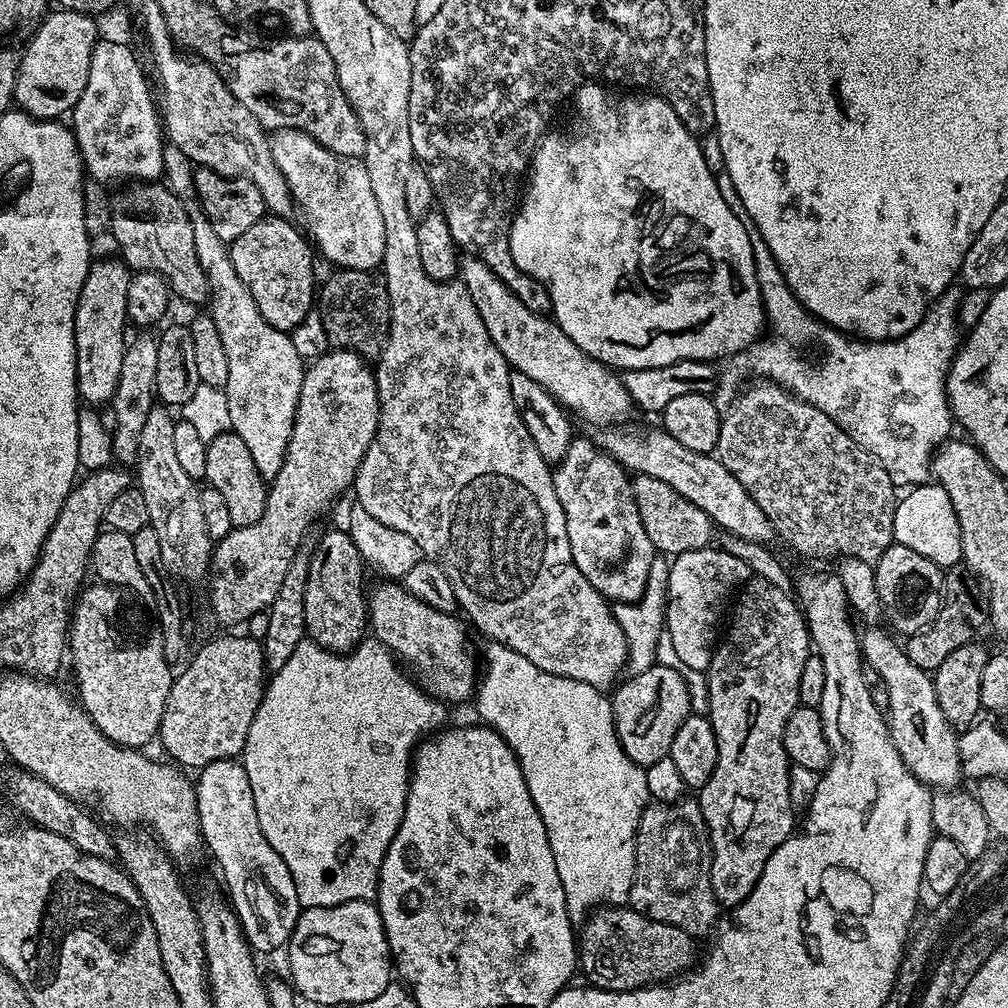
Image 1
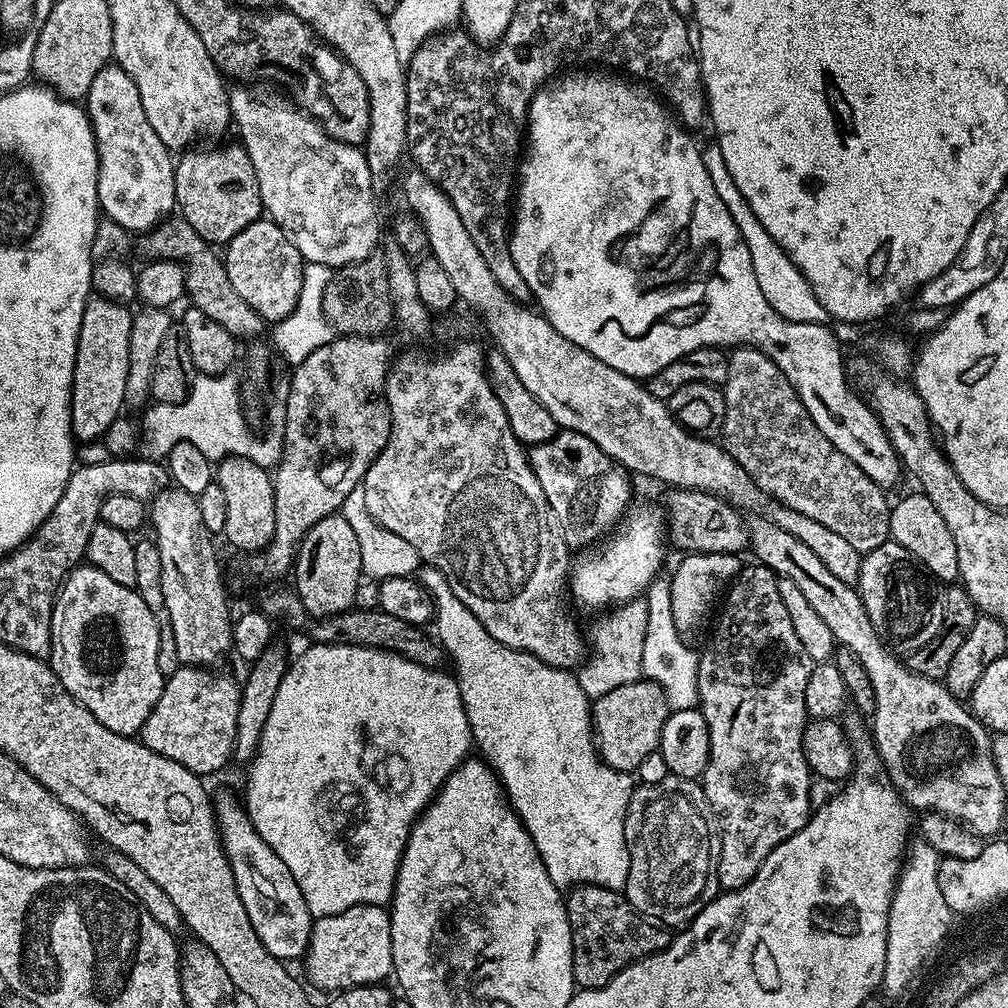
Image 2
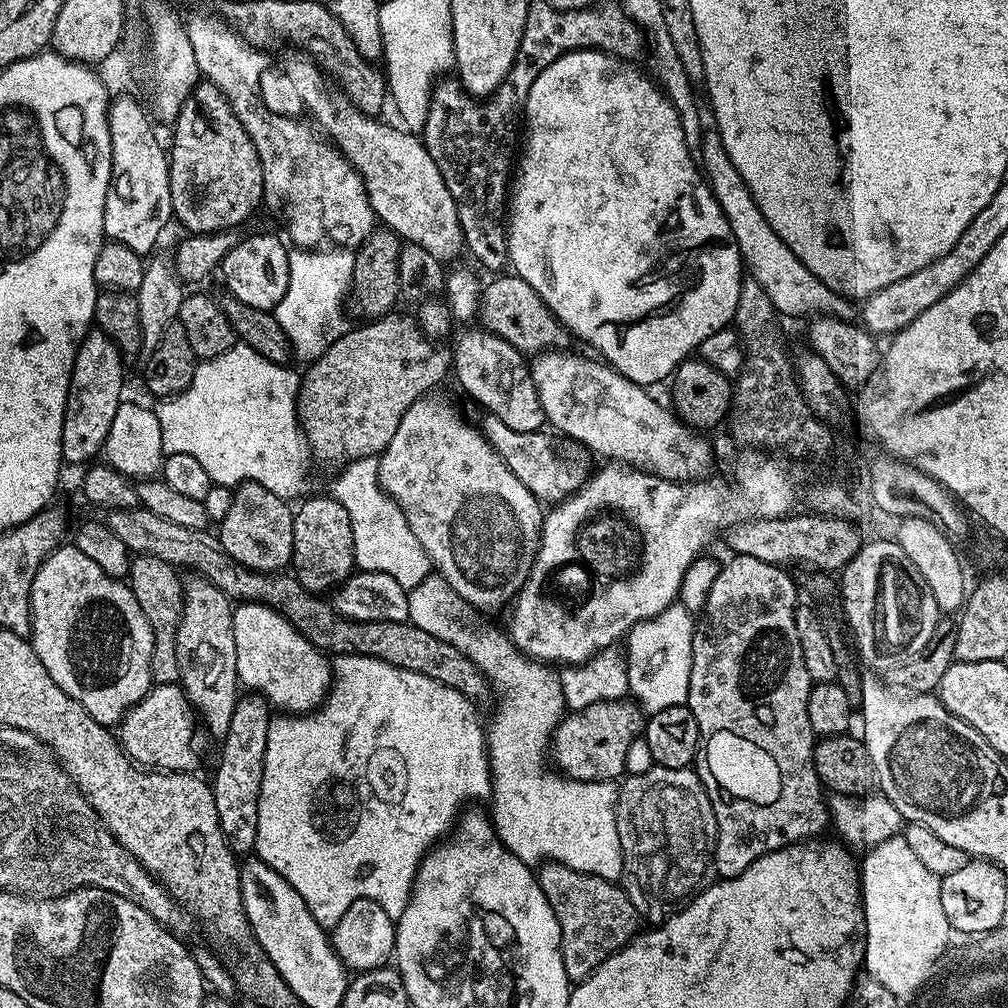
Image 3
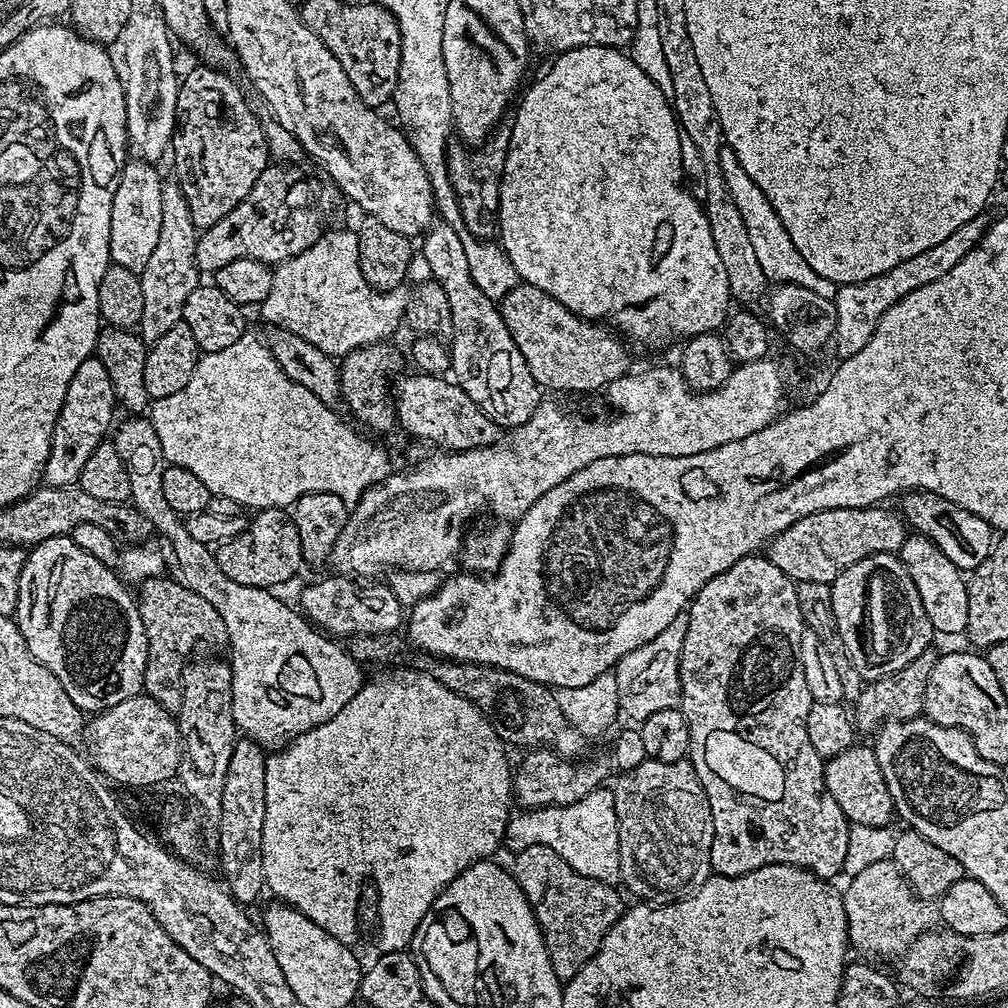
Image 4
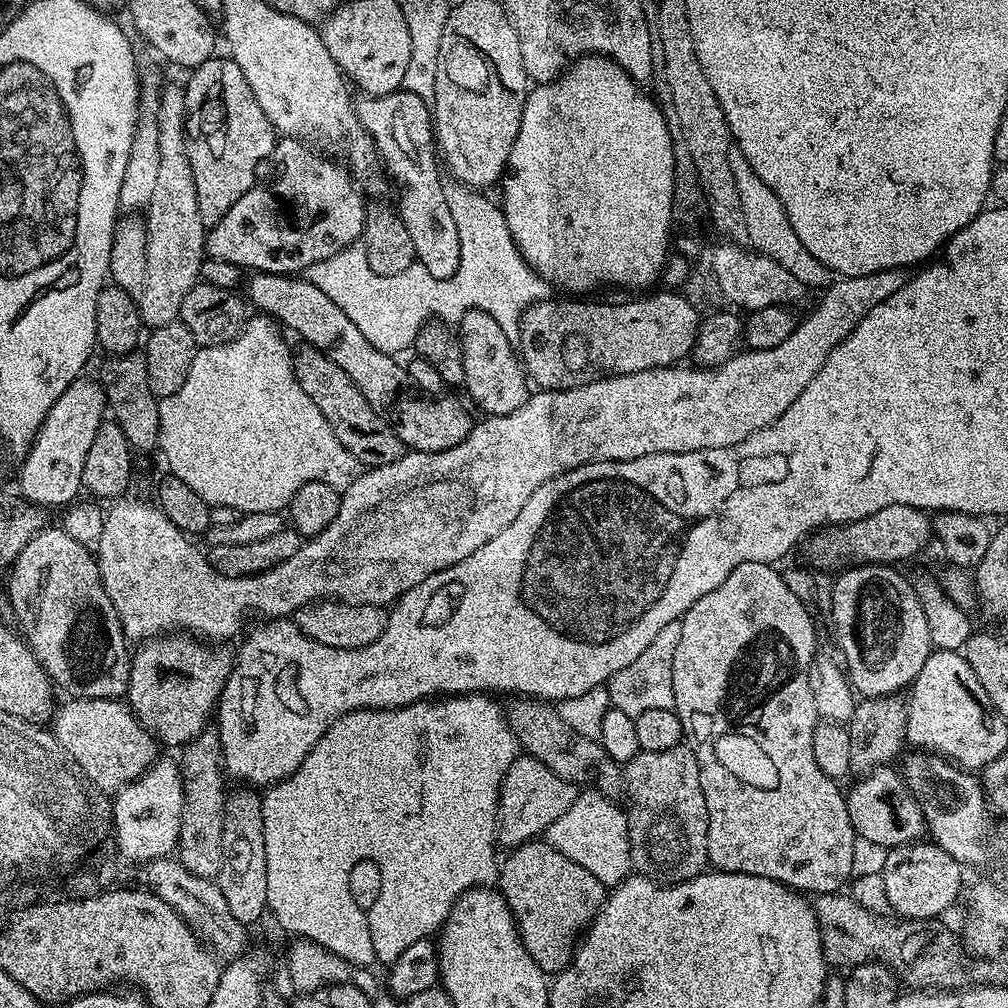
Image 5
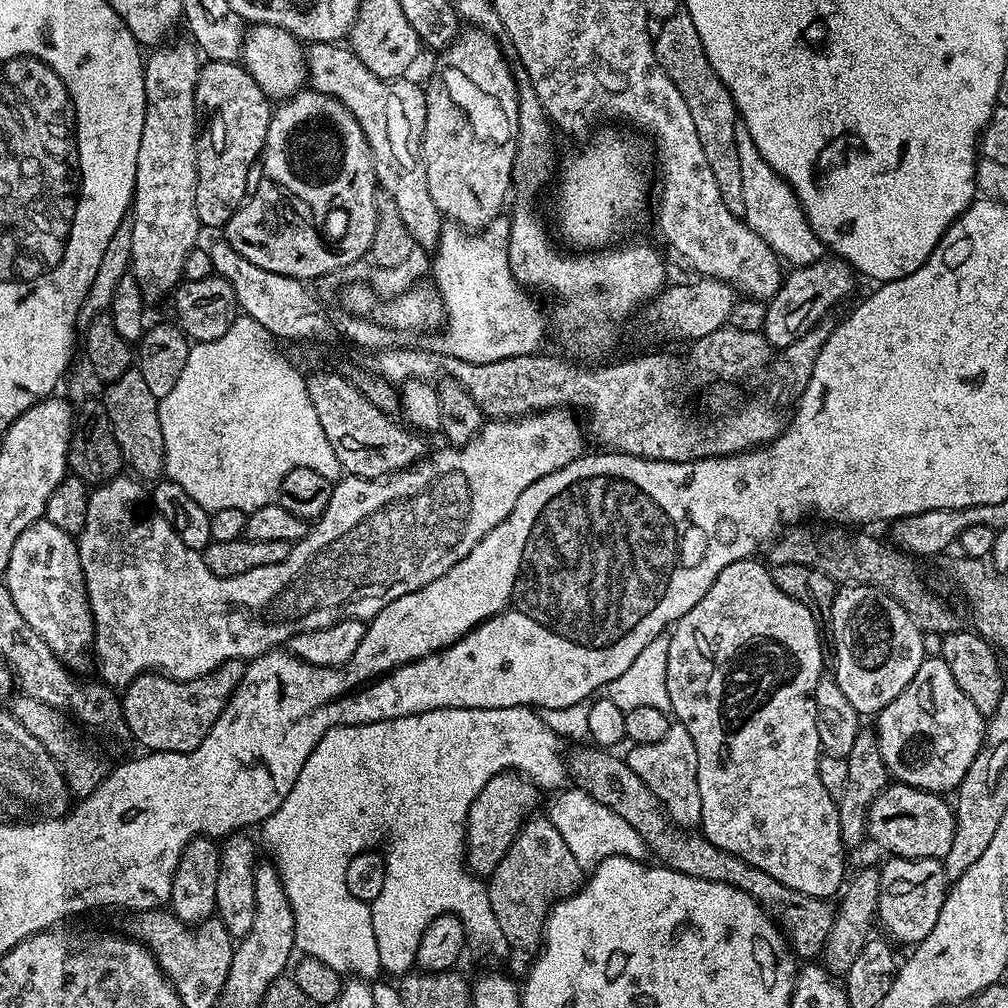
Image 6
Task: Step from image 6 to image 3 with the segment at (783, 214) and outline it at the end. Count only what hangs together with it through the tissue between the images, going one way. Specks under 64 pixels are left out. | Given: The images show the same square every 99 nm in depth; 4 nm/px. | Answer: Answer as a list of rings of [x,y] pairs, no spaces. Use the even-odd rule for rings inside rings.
[[[705,131],[701,138],[701,156],[698,164],[714,198],[722,206],[725,218],[730,222],[730,230],[734,234],[737,246],[740,247],[742,260],[750,271],[751,279],[756,280],[762,286],[762,290],[766,290],[766,296],[770,298],[781,317],[808,318],[813,314],[843,317],[845,297],[830,290],[826,282],[814,278],[814,274],[810,274],[810,270],[802,266],[794,250],[790,250],[790,246],[786,246],[786,242],[782,242],[782,238],[774,234],[770,222],[766,222],[762,210],[758,210],[758,202],[754,202],[746,182],[742,182],[742,174],[734,170],[734,162],[730,162],[730,154],[726,154],[726,146],[722,146],[719,131],[711,131]]]

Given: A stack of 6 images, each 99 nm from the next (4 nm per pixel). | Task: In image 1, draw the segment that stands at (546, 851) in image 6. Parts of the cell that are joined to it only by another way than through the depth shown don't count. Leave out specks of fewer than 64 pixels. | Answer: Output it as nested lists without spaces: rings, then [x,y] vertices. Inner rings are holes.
[[[601,906],[591,913],[583,921],[582,927],[578,932],[578,968],[584,976],[589,985],[594,988],[604,988],[608,992],[629,992],[635,988],[647,988],[657,982],[667,981],[667,976],[671,978],[679,977],[681,974],[687,973],[689,969],[697,963],[698,955],[696,956],[696,944],[697,941],[690,934],[686,934],[686,930],[678,930],[678,926],[670,926],[666,922],[658,922],[657,920],[651,920],[646,918],[642,914],[638,914],[631,906]]]

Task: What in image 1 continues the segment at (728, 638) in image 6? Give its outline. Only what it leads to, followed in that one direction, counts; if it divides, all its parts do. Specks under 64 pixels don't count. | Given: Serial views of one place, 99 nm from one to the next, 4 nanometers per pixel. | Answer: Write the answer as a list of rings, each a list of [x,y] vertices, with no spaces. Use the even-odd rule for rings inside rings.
[[[752,578],[739,589],[734,604],[737,604],[737,608],[736,613],[732,616],[732,625],[729,626],[728,633],[726,633],[726,628],[722,639],[717,643],[716,651],[712,654],[712,661],[706,673],[710,698],[707,717],[714,726],[714,734],[718,738],[718,766],[714,766],[714,774],[710,774],[710,782],[706,782],[706,786],[702,786],[698,790],[698,803],[702,810],[702,818],[708,827],[708,841],[712,844],[710,886],[716,895],[717,904],[728,910],[737,908],[742,901],[750,898],[754,886],[758,886],[758,882],[766,870],[766,862],[770,858],[770,854],[774,854],[774,850],[778,850],[778,846],[782,846],[782,842],[786,842],[786,838],[792,835],[798,824],[798,812],[793,807],[790,794],[790,761],[784,745],[784,731],[790,714],[794,714],[794,710],[800,704],[798,678],[802,678],[802,666],[806,666],[806,658],[810,654],[810,633],[806,616],[801,605],[789,593],[783,592],[766,580]]]

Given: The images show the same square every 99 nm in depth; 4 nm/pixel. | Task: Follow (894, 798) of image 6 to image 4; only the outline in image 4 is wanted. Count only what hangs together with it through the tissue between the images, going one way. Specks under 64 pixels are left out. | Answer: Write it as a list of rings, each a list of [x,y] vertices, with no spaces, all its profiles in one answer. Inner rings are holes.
[[[857,742],[842,750],[842,754],[827,757],[824,765],[826,790],[830,790],[834,802],[838,802],[849,825],[887,828],[894,820],[890,786],[886,786],[886,778],[882,778],[882,766],[878,766],[875,751],[871,747],[863,748],[862,744]]]

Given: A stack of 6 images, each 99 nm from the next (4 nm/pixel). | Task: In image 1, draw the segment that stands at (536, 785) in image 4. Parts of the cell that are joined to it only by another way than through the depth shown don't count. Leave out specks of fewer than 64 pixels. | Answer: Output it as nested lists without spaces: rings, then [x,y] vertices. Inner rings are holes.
[[[654,663],[627,678],[629,680],[625,679],[610,696],[614,726],[622,742],[622,750],[626,750],[634,763],[647,770],[651,764],[662,762],[662,758],[668,756],[674,734],[678,734],[678,726],[682,726],[692,712],[690,690],[684,681],[684,672],[665,664]]]

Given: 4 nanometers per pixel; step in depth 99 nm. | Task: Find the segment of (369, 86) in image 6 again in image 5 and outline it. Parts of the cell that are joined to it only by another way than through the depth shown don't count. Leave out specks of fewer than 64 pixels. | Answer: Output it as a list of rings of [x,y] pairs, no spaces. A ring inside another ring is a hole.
[[[403,90],[385,96],[365,95],[360,99],[355,101],[356,117],[372,137],[387,179],[391,183],[393,180],[400,191],[398,211],[414,242],[419,267],[424,267],[421,269],[427,275],[439,280],[450,278],[454,270],[458,270],[460,261],[458,225],[450,215],[450,205],[446,202],[445,181],[440,180],[442,166],[438,161],[434,117],[429,101]]]

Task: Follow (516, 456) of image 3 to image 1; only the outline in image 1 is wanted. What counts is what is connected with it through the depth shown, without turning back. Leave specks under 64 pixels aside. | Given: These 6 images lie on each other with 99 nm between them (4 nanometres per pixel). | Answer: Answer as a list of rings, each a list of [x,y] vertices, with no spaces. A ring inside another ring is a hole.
[[[576,438],[555,465],[552,481],[554,494],[558,494],[558,502],[562,502],[562,514],[566,514],[570,554],[574,554],[574,562],[586,582],[609,602],[640,600],[646,590],[646,580],[650,578],[650,566],[658,553],[650,538],[646,538],[629,473],[595,439]]]

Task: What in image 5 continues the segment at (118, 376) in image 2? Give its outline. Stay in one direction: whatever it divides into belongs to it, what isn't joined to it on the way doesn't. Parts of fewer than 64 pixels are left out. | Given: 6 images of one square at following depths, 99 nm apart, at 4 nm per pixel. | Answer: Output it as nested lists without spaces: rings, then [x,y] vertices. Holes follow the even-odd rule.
[[[81,378],[66,386],[66,390],[62,390],[62,398],[50,406],[30,450],[24,455],[24,463],[18,469],[19,495],[45,510],[56,508],[59,504],[71,505],[81,495],[86,453],[94,442],[94,434],[98,434],[98,426],[105,419],[106,401],[99,379]]]

